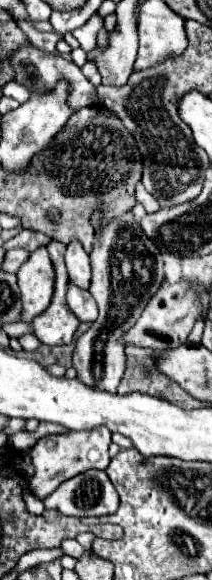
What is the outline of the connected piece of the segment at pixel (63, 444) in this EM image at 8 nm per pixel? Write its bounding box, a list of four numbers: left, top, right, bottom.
[27,426,111,500]

